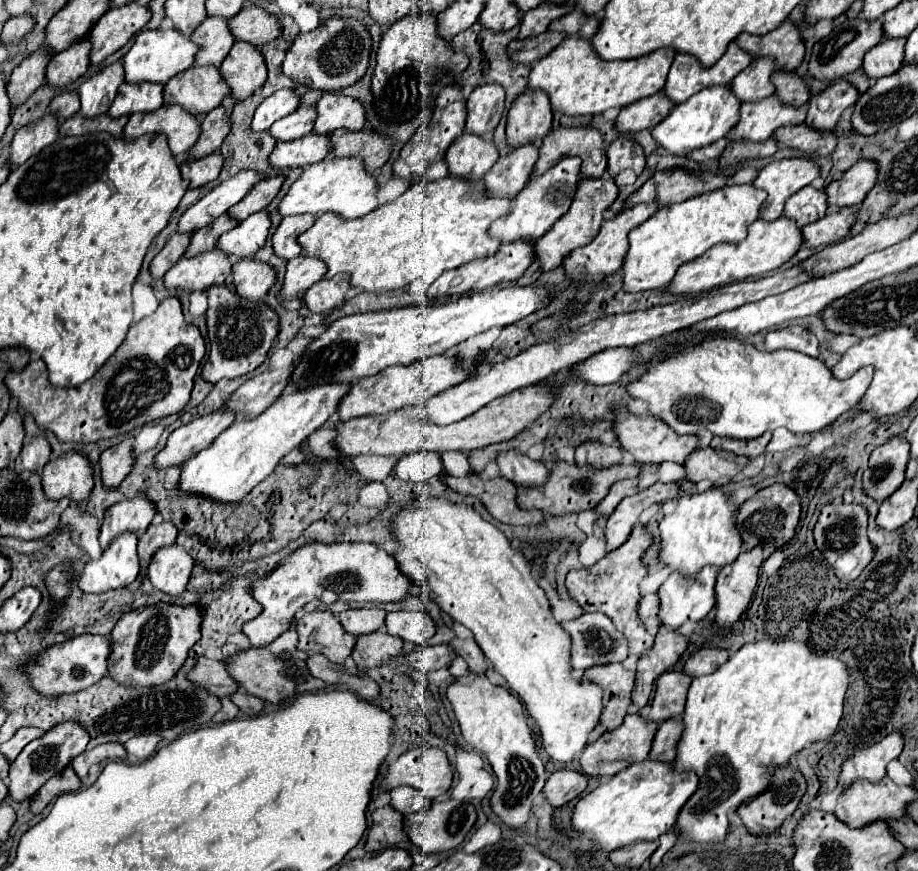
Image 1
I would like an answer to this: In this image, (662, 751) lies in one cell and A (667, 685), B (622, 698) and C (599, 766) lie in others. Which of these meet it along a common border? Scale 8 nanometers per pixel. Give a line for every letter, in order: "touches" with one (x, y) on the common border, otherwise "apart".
A: touches (670, 717)
B: apart
C: touches (653, 739)

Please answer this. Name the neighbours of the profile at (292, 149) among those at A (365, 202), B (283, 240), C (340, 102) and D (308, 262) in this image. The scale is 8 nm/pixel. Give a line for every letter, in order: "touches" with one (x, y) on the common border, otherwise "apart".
A: touches (317, 161)
B: apart
C: touches (320, 133)
D: apart

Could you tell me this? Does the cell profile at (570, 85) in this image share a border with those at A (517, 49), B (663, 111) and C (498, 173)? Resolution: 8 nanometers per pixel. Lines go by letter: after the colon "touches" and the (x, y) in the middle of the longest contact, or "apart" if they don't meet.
A: touches (551, 51)
B: touches (642, 98)
C: apart

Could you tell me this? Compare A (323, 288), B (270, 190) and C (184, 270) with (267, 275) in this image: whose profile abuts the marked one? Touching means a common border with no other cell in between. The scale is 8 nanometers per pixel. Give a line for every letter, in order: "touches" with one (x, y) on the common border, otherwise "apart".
A: apart
B: apart
C: touches (231, 271)

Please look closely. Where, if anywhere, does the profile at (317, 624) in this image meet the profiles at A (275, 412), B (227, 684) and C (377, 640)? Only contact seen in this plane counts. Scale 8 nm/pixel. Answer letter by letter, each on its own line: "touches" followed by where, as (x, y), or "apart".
A: apart
B: apart
C: touches (354, 645)

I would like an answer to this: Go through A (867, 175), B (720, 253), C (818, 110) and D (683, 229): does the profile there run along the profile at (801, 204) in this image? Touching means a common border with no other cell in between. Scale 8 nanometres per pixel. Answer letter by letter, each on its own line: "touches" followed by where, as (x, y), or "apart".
A: touches (827, 197)
B: touches (792, 220)
C: apart
D: apart

